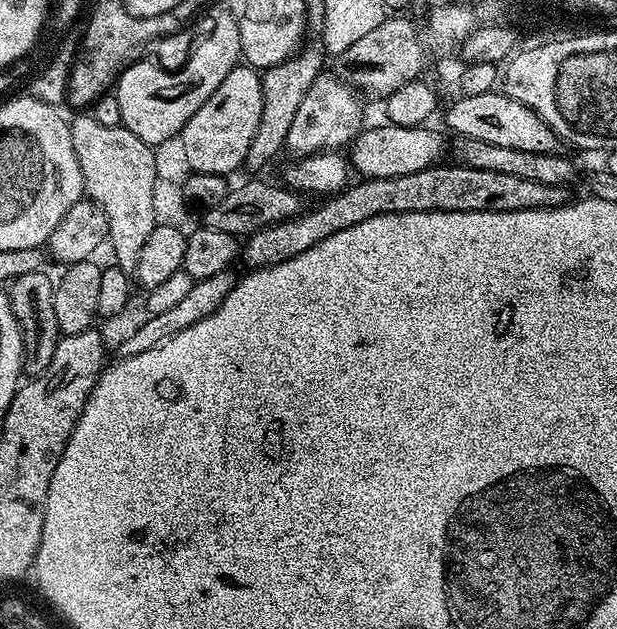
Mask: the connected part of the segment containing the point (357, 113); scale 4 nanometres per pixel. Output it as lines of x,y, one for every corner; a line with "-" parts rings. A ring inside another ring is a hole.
328,73
318,75
311,89
307,89
307,97
303,97
303,102
291,120
291,130
287,132
285,142
288,154
291,153
290,156
293,157
304,157
318,155
320,151
348,148
363,130
362,96
356,90
354,91
343,80
336,79
333,75

